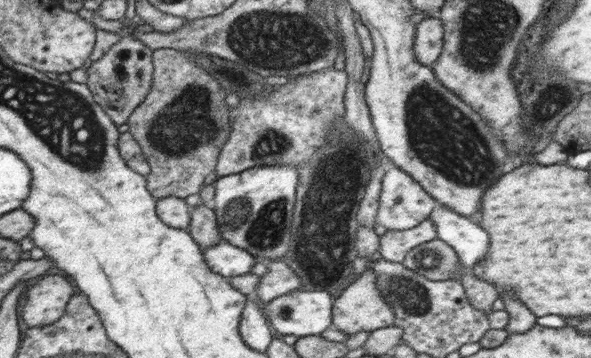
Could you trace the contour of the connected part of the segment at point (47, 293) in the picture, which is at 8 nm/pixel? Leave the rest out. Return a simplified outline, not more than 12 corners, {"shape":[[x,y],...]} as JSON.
{"shape":[[61,275],[33,280],[25,297],[23,324],[53,324],[72,300]]}

